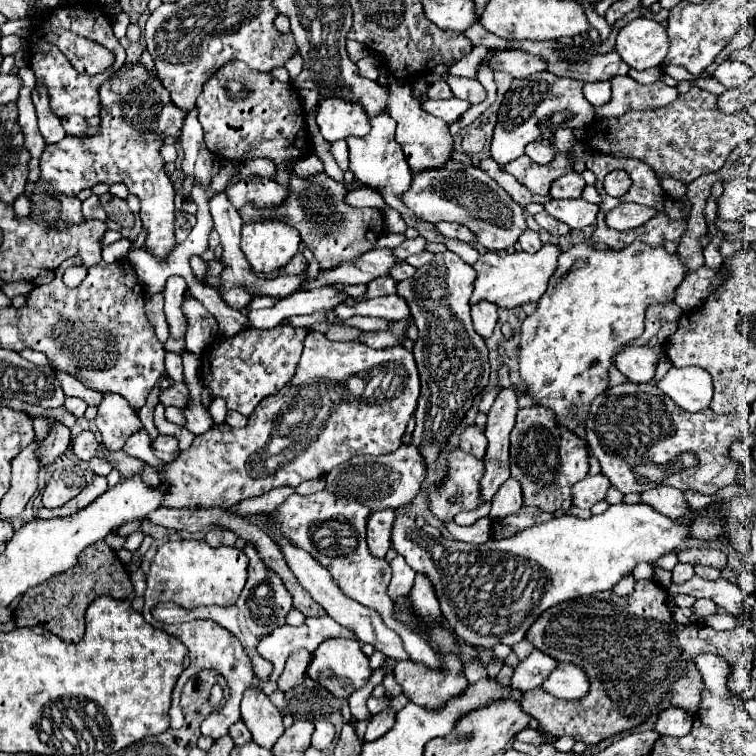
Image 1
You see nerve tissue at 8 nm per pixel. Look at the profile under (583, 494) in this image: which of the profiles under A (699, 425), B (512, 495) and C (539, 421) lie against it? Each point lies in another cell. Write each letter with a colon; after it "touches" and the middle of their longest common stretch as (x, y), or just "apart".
A: touches (606, 477)
B: apart
C: touches (573, 487)

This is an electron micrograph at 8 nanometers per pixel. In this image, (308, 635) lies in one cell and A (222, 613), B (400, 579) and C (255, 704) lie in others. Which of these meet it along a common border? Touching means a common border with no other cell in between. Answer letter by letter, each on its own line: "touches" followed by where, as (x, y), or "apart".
A: touches (269, 632)
B: apart
C: touches (270, 700)

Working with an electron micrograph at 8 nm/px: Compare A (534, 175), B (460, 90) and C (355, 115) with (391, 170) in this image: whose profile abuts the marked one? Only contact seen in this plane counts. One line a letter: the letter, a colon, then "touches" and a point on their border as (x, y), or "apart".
A: apart
B: apart
C: touches (358, 136)

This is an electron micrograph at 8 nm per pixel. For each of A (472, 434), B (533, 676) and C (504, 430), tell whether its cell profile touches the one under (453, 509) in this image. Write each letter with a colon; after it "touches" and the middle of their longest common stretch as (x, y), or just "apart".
A: touches (470, 454)
B: apart
C: touches (480, 482)

